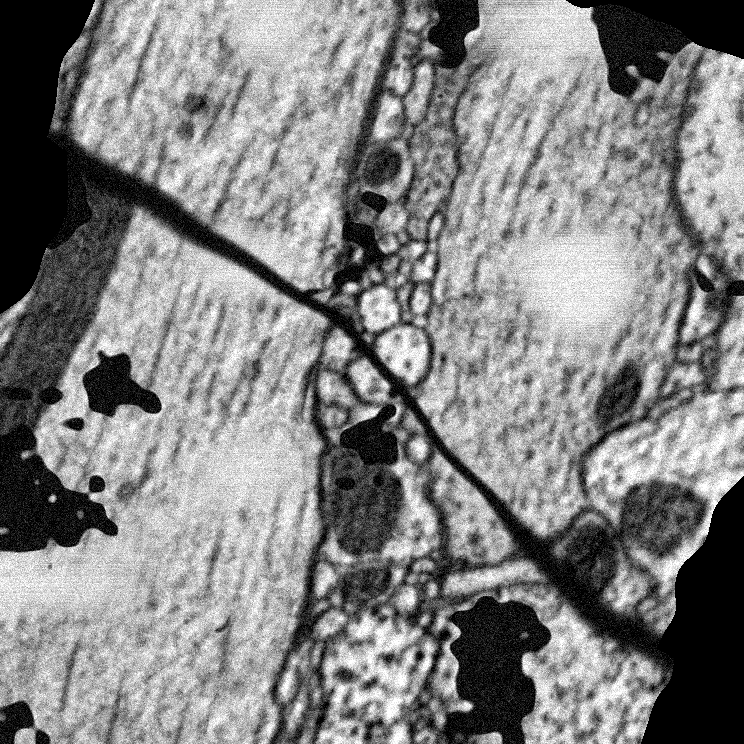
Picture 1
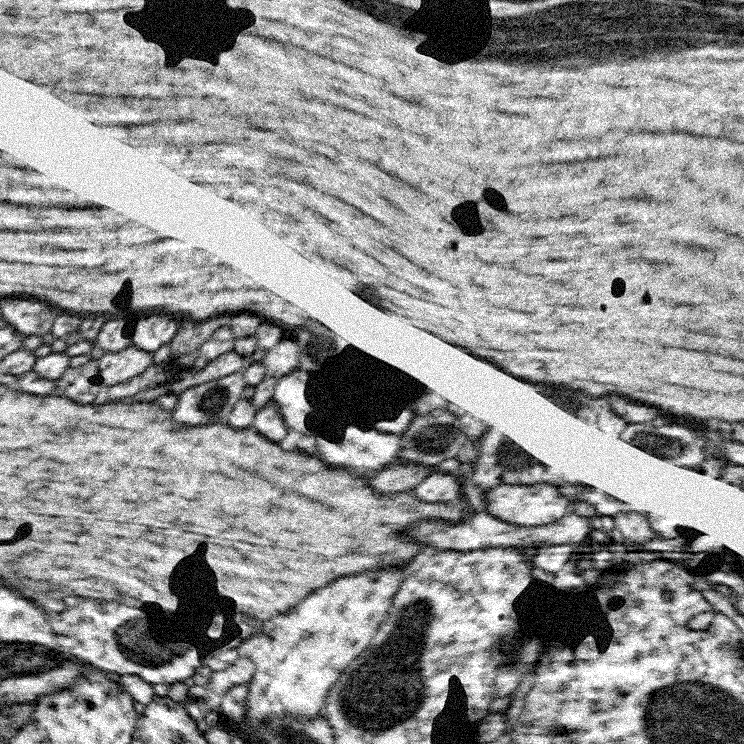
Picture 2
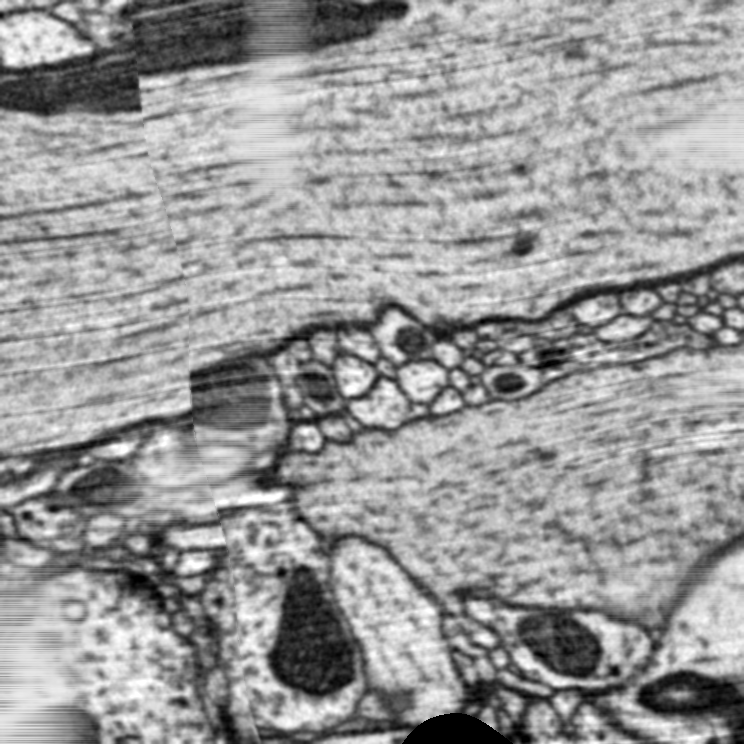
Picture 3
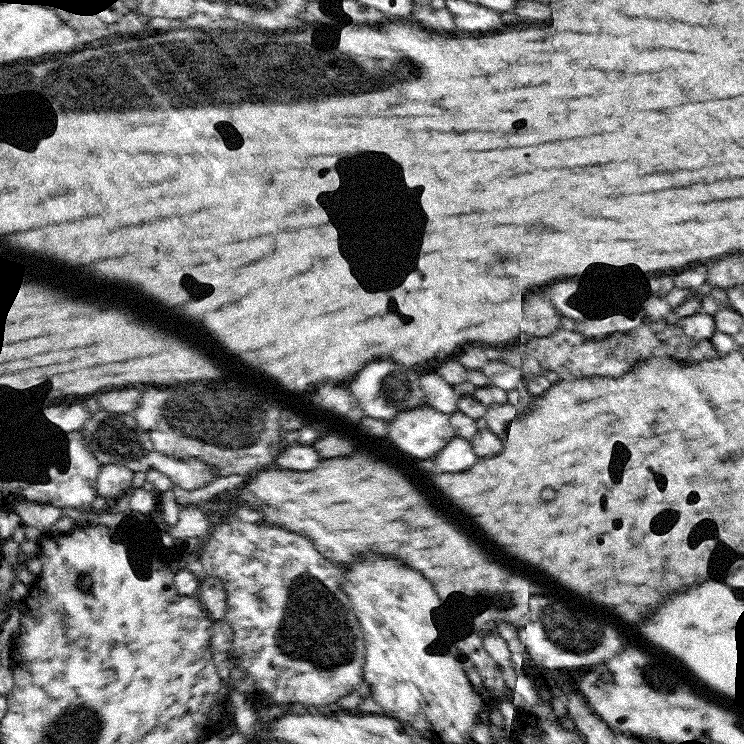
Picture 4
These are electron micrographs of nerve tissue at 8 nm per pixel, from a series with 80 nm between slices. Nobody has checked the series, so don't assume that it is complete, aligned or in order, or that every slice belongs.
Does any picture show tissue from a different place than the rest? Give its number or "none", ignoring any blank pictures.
none

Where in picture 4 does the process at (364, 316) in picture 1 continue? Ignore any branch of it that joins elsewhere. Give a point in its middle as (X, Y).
(421, 435)

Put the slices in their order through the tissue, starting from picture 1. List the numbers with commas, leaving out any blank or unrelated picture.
1, 4, 3, 2

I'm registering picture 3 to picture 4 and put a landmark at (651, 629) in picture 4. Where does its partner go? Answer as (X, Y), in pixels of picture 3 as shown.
(681, 591)

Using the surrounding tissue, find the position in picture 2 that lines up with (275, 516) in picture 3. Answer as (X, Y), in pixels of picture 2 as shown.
(461, 560)

